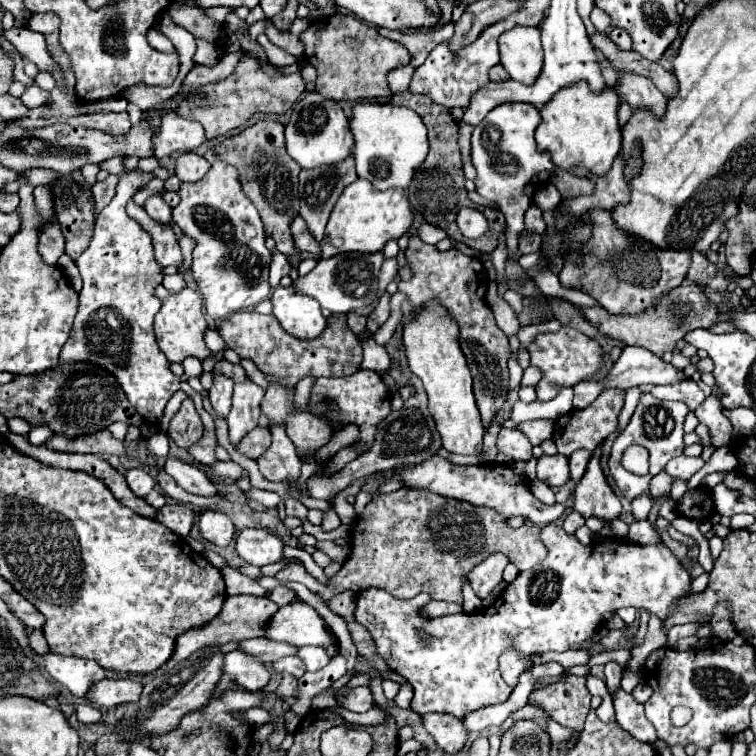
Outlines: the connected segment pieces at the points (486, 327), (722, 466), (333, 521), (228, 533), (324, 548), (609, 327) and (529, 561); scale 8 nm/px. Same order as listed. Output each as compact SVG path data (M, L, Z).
M413 236L409 240L409 248L405 252L407 262L413 270L411 282L399 282L399 290L407 294L411 306L421 310L427 300L437 298L441 306L451 314L451 318L459 326L459 346L467 358L467 366L473 376L473 392L477 400L477 408L481 412L483 428L487 430L495 414L503 408L509 392L509 342L507 336L497 328L491 308L485 302L489 278L483 264L477 258L465 256L461 250L451 248L447 252L437 250L431 244L425 244L421 238Z
M717 448L713 452L713 456L705 462L705 466L693 474L691 480L687 480L687 490L693 490L693 488L699 488L701 480L707 476L707 474L713 474L713 472L719 472L719 470L735 470L737 468L737 458L735 454L731 452L731 448Z
M335 495L331 496L328 499L328 502L331 506L331 511L324 513L324 517L321 523L321 526L325 531L331 531L341 525L341 521L333 509L334 498L335 498Z
M203 510L199 514L199 528L203 538L215 546L229 546L235 538L235 526L223 512Z
M317 542L315 548L321 550L321 552L325 552L333 562L339 562L339 564L343 564L345 558L347 558L347 554L349 554L349 548L337 546L335 542Z
M683 282L681 286L669 290L659 298L659 302L639 314L609 314L601 306L583 306L581 308L583 316L605 336L611 340L623 342L625 346L641 346L655 356L663 356L665 352L673 352L675 344L683 340L683 336L695 328L711 328L713 322L717 320L719 314L711 310L711 302L703 298L703 292L699 290L697 284L693 282Z
M401 488L397 492L391 492L387 496L375 496L367 506L365 506L365 516L357 516L351 530L349 530L349 540L351 540L351 554L347 562L341 566L341 570L331 578L331 586L319 584L307 570L303 568L301 562L291 562L283 570L277 572L275 578L287 580L287 582L301 582L305 584L311 592L319 594L323 600L331 600L335 594L343 590L365 590L371 586L383 588L397 598L413 598L419 592L427 592L431 600L443 600L443 602L455 602L461 604L461 576L469 572L473 566L483 562L487 556L501 552L513 562L519 570L527 570L535 566L539 560L547 556L547 548L539 542L541 528L537 526L527 526L523 524L521 528L513 530L507 526L505 518L499 518L495 510L487 508L477 508L471 506L469 502L445 498L439 494L433 494L429 490L415 490L415 488Z

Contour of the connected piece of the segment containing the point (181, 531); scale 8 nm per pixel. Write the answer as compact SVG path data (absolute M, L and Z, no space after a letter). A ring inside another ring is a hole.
M165 504L157 512L157 520L163 522L171 532L185 538L193 526L195 512L191 508L187 508L185 504Z

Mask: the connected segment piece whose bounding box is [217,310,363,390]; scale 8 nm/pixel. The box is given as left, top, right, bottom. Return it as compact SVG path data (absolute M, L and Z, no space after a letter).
M253 310L229 314L221 320L217 332L229 344L229 348L235 350L243 360L255 362L255 366L265 374L267 382L285 386L289 390L293 390L295 384L305 376L351 376L359 370L359 364L363 360L361 344L357 336L349 330L343 314L331 316L329 326L323 332L323 338L313 338L311 342L299 342L297 338L283 334L283 328L279 326L279 322L275 322L271 314L261 316Z

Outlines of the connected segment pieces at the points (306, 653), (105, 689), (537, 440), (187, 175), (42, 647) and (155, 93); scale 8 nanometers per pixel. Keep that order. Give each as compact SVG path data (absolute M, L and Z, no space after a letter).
M303 646L297 656L305 662L305 668L309 672L317 672L317 670L325 668L327 662L331 660L323 648L313 648L313 646Z
M103 680L91 686L91 694L87 694L87 700L91 704L115 708L121 704L139 702L141 688L143 684L135 680Z
M531 420L531 422L519 424L519 430L527 434L527 438L531 440L533 446L539 446L543 440L551 438L553 424L555 424L553 420Z
M185 152L175 158L173 174L183 182L195 182L207 174L211 164L197 152Z
M33 630L29 634L29 646L39 654L39 656L45 656L49 652L49 646L47 646L47 640L43 636L43 630Z
M177 78L173 82L173 86L169 88L161 88L161 86L131 86L125 90L125 98L131 102L131 104L137 104L143 112L149 110L151 106L159 104L159 102L165 102L169 98L173 98L177 92L179 92L179 86L181 86L181 78Z

